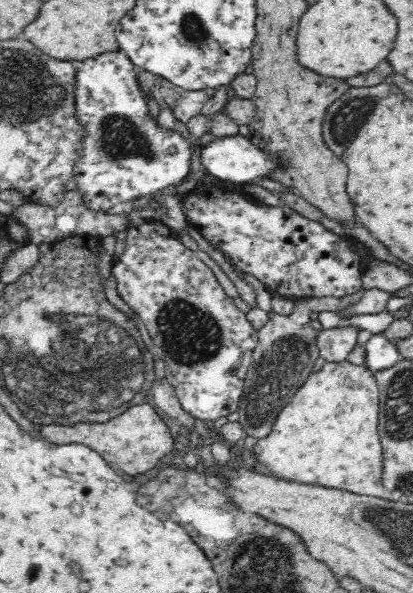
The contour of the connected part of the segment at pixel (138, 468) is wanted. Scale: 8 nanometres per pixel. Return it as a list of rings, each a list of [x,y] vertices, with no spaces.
[[[144,401],[126,409],[124,413],[106,422],[75,422],[74,424],[44,425],[40,431],[48,442],[67,445],[78,443],[96,450],[109,464],[123,469],[129,475],[137,475],[153,469],[160,457],[173,449],[173,437],[169,427],[161,419],[161,413],[154,406]]]

